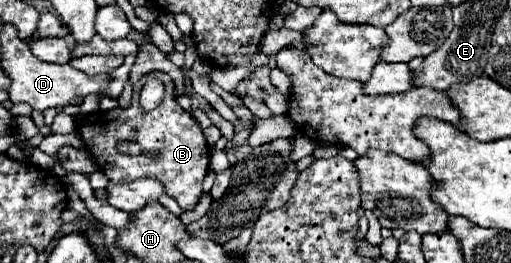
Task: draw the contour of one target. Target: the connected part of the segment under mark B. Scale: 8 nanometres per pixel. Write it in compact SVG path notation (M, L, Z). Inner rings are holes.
M151 72L149 76L155 76L165 84L165 96L155 110L143 112L143 108L139 106L139 92L145 84L145 78L141 78L133 86L131 108L127 110L113 108L109 112L93 112L81 118L77 122L77 128L81 130L81 138L85 140L87 150L93 154L97 168L105 172L113 184L133 182L139 178L155 178L165 184L165 190L169 192L169 196L175 198L183 210L191 210L203 192L203 178L209 170L209 148L195 118L179 106L175 98L175 84L169 78L169 74ZM117 140L139 142L143 154L141 156L119 154L115 150ZM159 152L161 156L155 156Z

